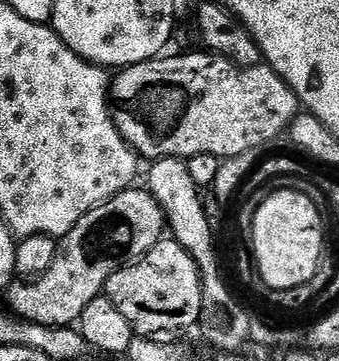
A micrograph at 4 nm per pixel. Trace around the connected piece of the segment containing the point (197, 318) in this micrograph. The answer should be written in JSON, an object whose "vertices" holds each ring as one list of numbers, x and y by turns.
{"vertices":[[163,237,142,259,127,263,120,267,107,281,103,292,104,298,109,299,131,321,134,336,151,339,154,343,173,343,180,331,189,331,196,328,201,321,201,306,203,293,201,292,201,271,196,261,172,237]]}

